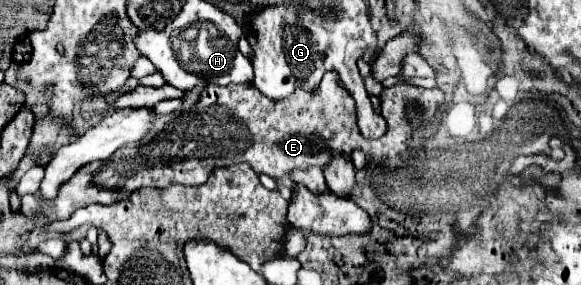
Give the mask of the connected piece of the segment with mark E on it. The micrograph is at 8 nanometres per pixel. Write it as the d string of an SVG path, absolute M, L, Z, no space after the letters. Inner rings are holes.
M329 70L325 74L325 78L319 84L319 92L317 94L307 94L303 90L297 90L295 94L283 98L283 100L269 100L265 98L259 90L255 90L253 84L229 84L229 86L213 86L209 84L203 94L201 100L195 108L191 108L189 112L179 114L165 130L163 136L159 136L157 140L145 144L143 148L119 148L109 160L105 162L91 162L83 168L79 168L71 180L67 180L61 188L57 198L53 200L43 200L37 198L35 194L25 194L21 198L21 212L27 218L35 218L37 212L43 214L49 220L65 220L69 218L77 208L85 208L89 204L97 204L109 202L109 194L113 196L113 200L125 198L129 196L133 190L143 188L143 186L153 186L153 188L167 188L169 184L179 183L184 186L198 186L204 184L208 180L206 170L213 170L217 166L231 166L231 164L239 164L239 162L247 162L251 164L251 168L257 174L269 174L273 178L285 178L289 176L293 170L307 170L311 166L319 166L323 170L323 166L327 166L327 162L331 162L331 158L335 156L335 150L339 150L339 154L347 154L347 158L351 156L353 150L361 148L371 160L375 160L377 164L383 164L389 158L391 148L401 154L409 148L411 140L413 140L413 126L407 120L409 112L415 112L423 118L423 128L429 126L433 122L433 118L437 116L437 112L441 110L441 104L445 100L445 94L441 90L425 90L425 88L417 88L417 86L407 86L407 84L397 84L391 86L387 90L383 90L381 94L381 114L387 120L387 134L379 140L365 140L359 132L357 132L357 124L355 124L355 104L353 98L349 96L349 92L341 86L339 82L339 74L335 74L333 70ZM125 166L133 166L127 172L125 178Z

